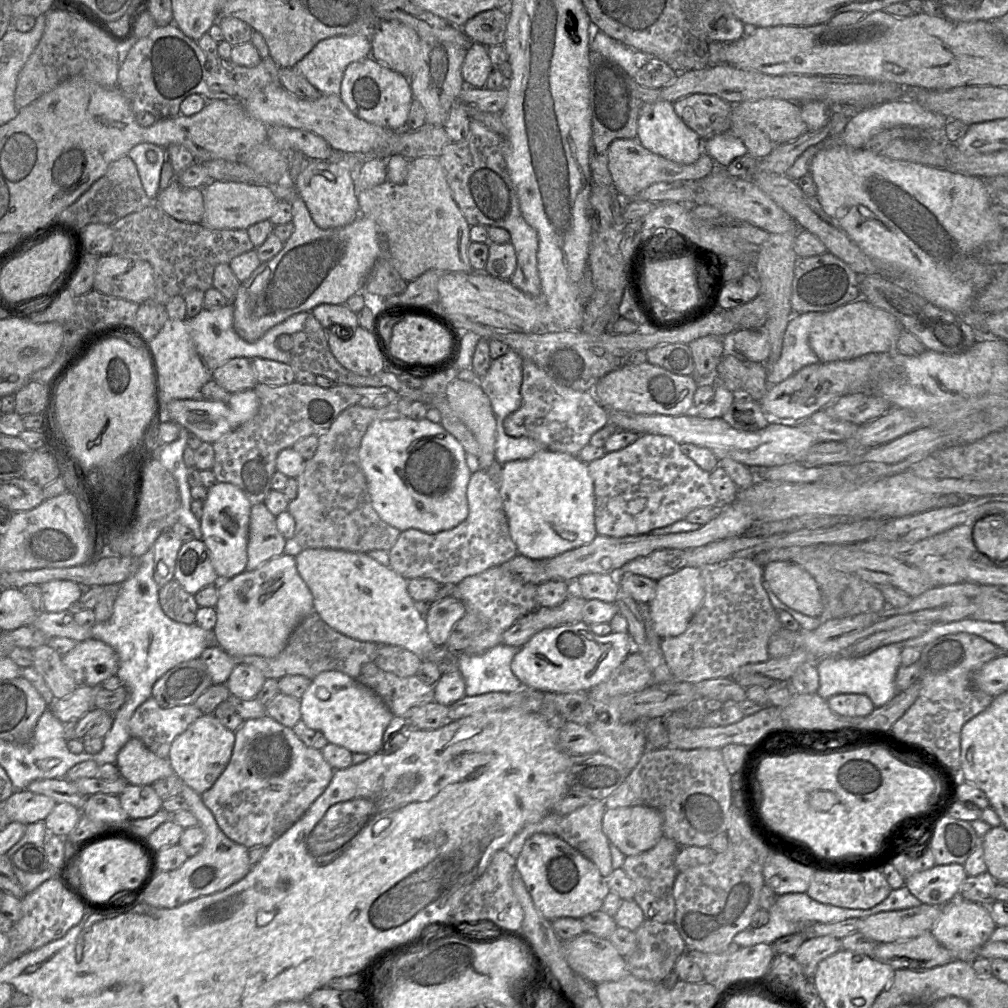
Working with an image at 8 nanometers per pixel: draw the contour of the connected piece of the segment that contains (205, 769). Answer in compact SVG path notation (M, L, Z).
M201 715L171 744L168 760L184 784L202 794L210 789L227 767L235 743L235 732L227 729L212 715Z

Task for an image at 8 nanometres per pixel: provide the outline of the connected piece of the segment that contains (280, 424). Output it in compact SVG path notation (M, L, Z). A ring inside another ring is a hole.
M298 382L275 387L257 384L254 390L259 398L257 414L213 443L215 458L212 467L217 482L238 486L252 505L264 503L271 491L280 451L292 448L303 437L321 435L345 409L358 404L362 398L357 387L345 384L330 388Z

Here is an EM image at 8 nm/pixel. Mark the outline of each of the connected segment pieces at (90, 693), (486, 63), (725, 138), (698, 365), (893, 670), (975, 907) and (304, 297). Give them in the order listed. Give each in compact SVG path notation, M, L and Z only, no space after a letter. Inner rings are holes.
M77 687L69 696L54 700L48 710L62 723L79 719L94 708L94 697L99 688Z
M473 42L465 55L462 65L462 77L466 86L484 88L492 70L488 47Z
M723 133L703 140L703 151L706 152L716 165L726 167L737 157L747 153L742 140L732 134Z
M708 335L693 340L688 346L694 361L694 372L700 376L714 376L719 362L725 354L723 338Z
M892 643L879 647L863 657L848 657L840 653L817 661L819 674L817 693L824 700L836 694L864 694L871 699L875 708L885 705L898 694L895 677L901 666L902 648L901 643Z
M957 895L957 897L950 902L942 905L941 916L934 923L931 934L942 946L951 952L955 960L972 962L977 957L978 949L989 939L996 927L997 924L988 906L968 901Z
M296 195L292 199L292 208L293 208L292 222L294 225L294 230L291 236L286 242L284 242L284 246L278 254L276 254L272 259L266 262L262 262L256 268L256 270L251 274L251 276L240 284L235 299L232 302L230 302L234 306L233 327L237 332L237 334L248 342L257 341L270 328L283 322L284 320L286 320L287 318L289 318L290 316L296 313L311 312L314 308L316 308L318 305L321 305L321 304L346 304L347 300L351 296L364 291L366 281L373 267L383 255L383 239L380 234L380 228L373 219L363 215L359 215L353 222L343 227L322 229L314 222L305 202L300 196Z

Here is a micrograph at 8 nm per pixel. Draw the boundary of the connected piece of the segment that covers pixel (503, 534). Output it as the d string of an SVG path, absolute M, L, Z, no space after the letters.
M480 470L471 475L467 486L467 501L469 507L468 516L453 529L436 534L428 534L418 529L402 531L395 545L388 551L390 559L389 567L407 580L427 578L433 579L442 586L455 586L466 577L474 576L490 568L500 566L517 556L517 547L510 536L508 521L498 485L485 471Z

